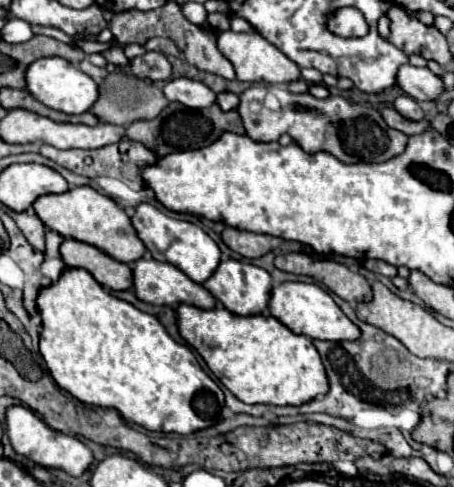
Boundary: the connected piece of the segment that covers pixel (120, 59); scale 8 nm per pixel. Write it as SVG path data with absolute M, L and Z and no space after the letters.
M120 46L110 48L108 52L104 52L104 56L108 58L110 64L116 64L116 66L128 66L130 64L130 60L126 58L126 54L124 54L124 50Z

